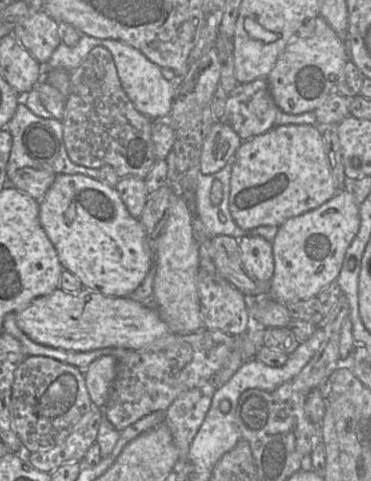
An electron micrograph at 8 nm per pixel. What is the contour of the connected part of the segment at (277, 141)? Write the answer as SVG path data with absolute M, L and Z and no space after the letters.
M278 125L243 140L233 156L229 210L244 230L259 226L279 227L287 219L318 208L336 193L325 153L323 135L317 125Z

